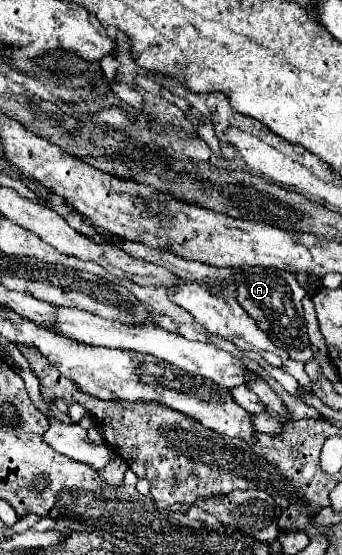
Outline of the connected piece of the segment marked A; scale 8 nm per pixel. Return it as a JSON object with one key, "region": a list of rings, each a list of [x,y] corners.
{"region":[[[93,226],[95,232],[99,236],[103,236],[109,244],[121,248],[123,252],[135,256],[135,258],[145,258],[153,264],[161,264],[165,266],[167,270],[175,272],[177,276],[183,276],[187,280],[195,280],[203,286],[209,288],[209,292],[213,294],[219,294],[221,290],[225,290],[227,286],[235,286],[237,290],[237,302],[243,306],[243,310],[253,318],[257,320],[257,326],[267,332],[267,336],[271,336],[271,340],[275,344],[279,344],[279,348],[283,348],[291,360],[297,360],[297,362],[307,362],[311,360],[313,352],[311,352],[311,344],[309,344],[309,338],[307,338],[307,328],[305,328],[305,318],[303,318],[303,306],[301,306],[301,300],[307,296],[305,288],[295,280],[295,274],[291,272],[281,272],[281,270],[275,270],[275,268],[215,268],[215,266],[209,266],[209,264],[203,264],[203,262],[195,262],[195,260],[185,260],[181,256],[175,256],[173,252],[167,252],[167,250],[161,250],[161,248],[151,248],[147,244],[141,244],[141,242],[131,242],[131,240],[125,240],[125,238],[119,238],[117,234],[113,232],[107,232],[99,226]]]}

